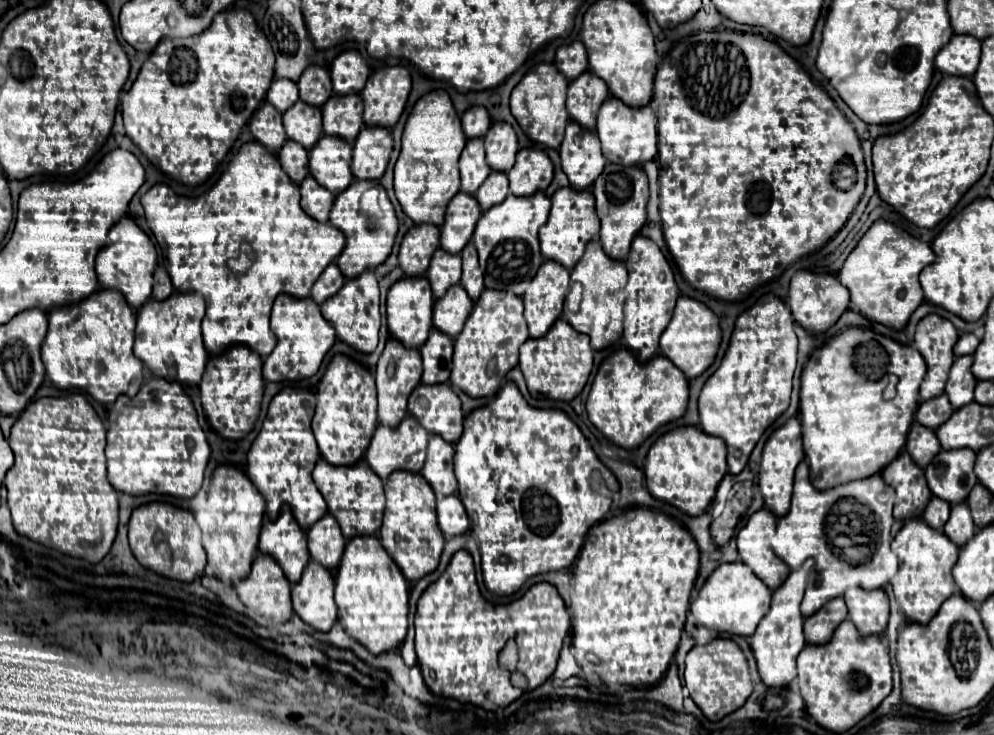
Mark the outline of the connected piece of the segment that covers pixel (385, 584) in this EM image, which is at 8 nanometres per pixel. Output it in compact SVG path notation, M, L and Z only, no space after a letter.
M356 536L346 544L336 574L338 622L372 654L398 648L408 630L408 582L376 536Z

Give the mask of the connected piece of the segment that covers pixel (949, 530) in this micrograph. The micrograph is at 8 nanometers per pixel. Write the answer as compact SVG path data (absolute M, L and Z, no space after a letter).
M966 502L952 506L950 518L944 526L944 534L958 546L964 546L976 534L976 526L972 522L970 508L968 508Z

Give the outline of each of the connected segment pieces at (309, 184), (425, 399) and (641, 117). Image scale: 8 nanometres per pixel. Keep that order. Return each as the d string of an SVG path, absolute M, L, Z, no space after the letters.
M306 176L304 182L300 184L300 194L302 194L302 210L312 216L314 220L326 224L328 222L328 214L332 210L334 204L334 194L328 192L326 188L322 188L312 176Z
M420 384L408 398L408 412L430 432L456 444L462 436L460 398L448 384Z
M614 96L608 98L598 112L596 134L602 142L602 152L608 162L624 166L642 166L656 156L656 114L650 106L628 108L622 100L616 100Z

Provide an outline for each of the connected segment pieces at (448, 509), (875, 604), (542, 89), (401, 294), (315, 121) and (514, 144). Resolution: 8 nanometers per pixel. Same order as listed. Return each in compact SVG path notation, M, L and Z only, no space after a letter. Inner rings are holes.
M446 496L438 502L438 526L440 530L444 532L446 538L452 538L452 536L458 536L458 534L464 534L468 528L470 528L470 520L466 516L466 510L464 510L464 504L460 502L458 496Z
M850 588L844 594L848 616L862 636L880 634L888 624L888 596L884 590Z
M541 63L540 66L536 66L536 70L526 74L520 80L520 84L512 90L512 96L510 96L512 116L518 120L520 128L530 140L540 142L554 150L560 148L560 142L564 138L564 128L569 121L565 106L567 89L568 80L556 70L556 66L551 63ZM556 124L558 124L558 136L556 136Z
M426 276L398 280L390 288L388 302L386 302L390 334L396 340L400 340L406 348L420 348L424 344L424 340L428 338L430 328L432 328L432 306L434 306L434 296L432 296L432 290L430 290Z
M298 100L292 108L284 112L284 130L290 140L296 140L306 150L312 150L316 140L322 136L322 112Z
M494 122L484 136L486 162L492 170L508 172L514 166L514 156L518 152L518 138L508 122Z

